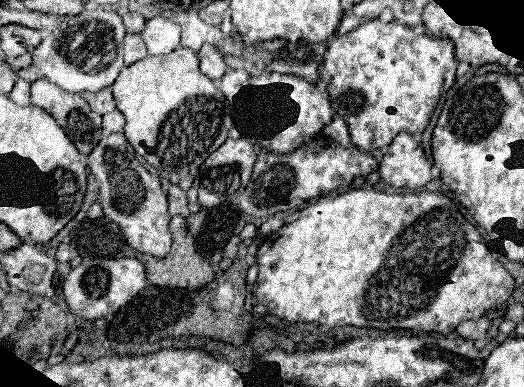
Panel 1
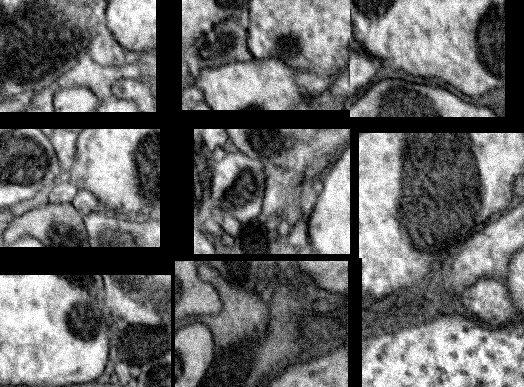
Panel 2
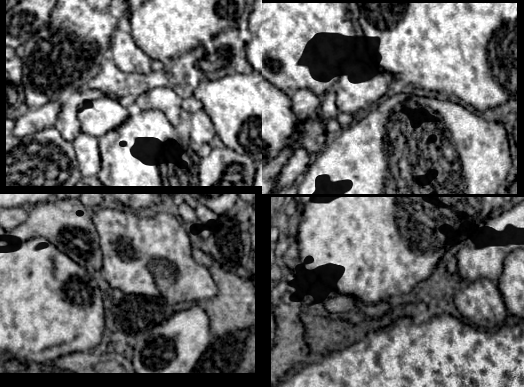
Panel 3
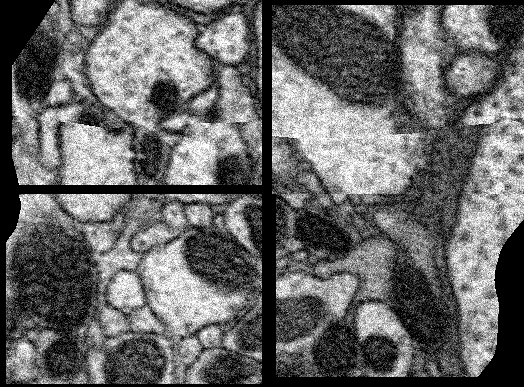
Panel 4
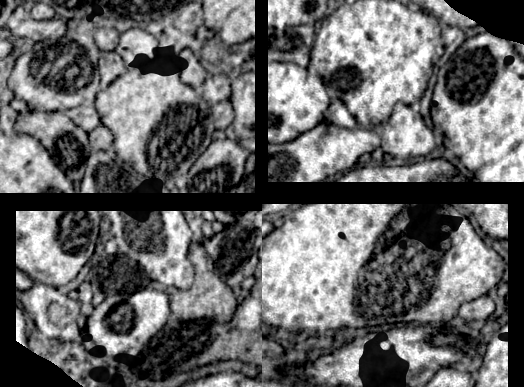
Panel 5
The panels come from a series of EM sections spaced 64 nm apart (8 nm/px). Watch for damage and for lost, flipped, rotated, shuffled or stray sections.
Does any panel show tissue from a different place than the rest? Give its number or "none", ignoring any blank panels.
none

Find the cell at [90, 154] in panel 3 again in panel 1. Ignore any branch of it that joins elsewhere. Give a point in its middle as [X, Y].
[134, 49]

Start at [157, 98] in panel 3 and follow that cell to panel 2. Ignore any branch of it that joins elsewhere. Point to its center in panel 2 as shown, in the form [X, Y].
[144, 98]

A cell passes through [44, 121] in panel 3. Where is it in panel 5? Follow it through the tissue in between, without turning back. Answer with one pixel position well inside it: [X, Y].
[32, 29]

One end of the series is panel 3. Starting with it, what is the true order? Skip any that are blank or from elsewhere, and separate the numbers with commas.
3, 2, 4, 5, 1

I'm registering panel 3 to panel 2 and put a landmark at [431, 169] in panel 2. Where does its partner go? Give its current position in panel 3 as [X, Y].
[414, 168]

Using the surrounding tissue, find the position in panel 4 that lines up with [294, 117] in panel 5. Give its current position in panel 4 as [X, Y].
[225, 151]

